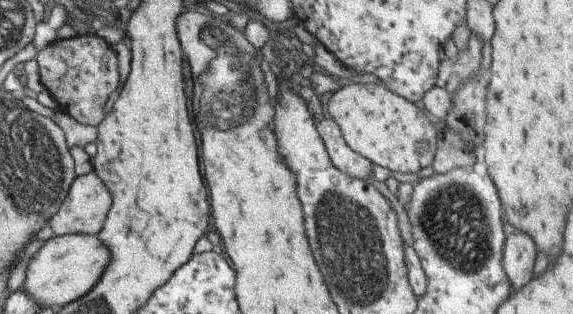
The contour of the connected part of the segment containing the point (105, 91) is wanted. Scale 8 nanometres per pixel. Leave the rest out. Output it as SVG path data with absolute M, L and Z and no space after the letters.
M77 35L75 38L56 39L36 55L40 81L57 101L57 110L75 118L77 123L99 126L106 115L103 107L109 95L119 88L117 53L97 35Z

